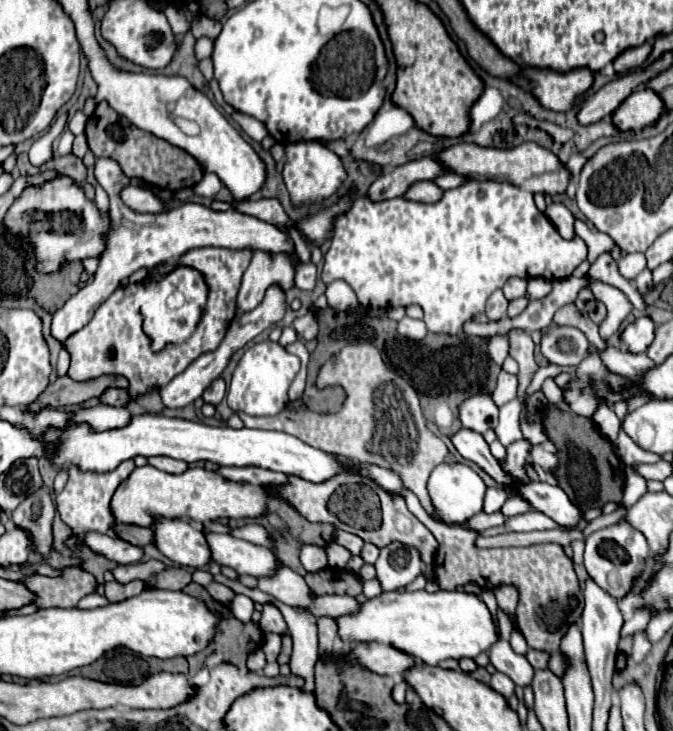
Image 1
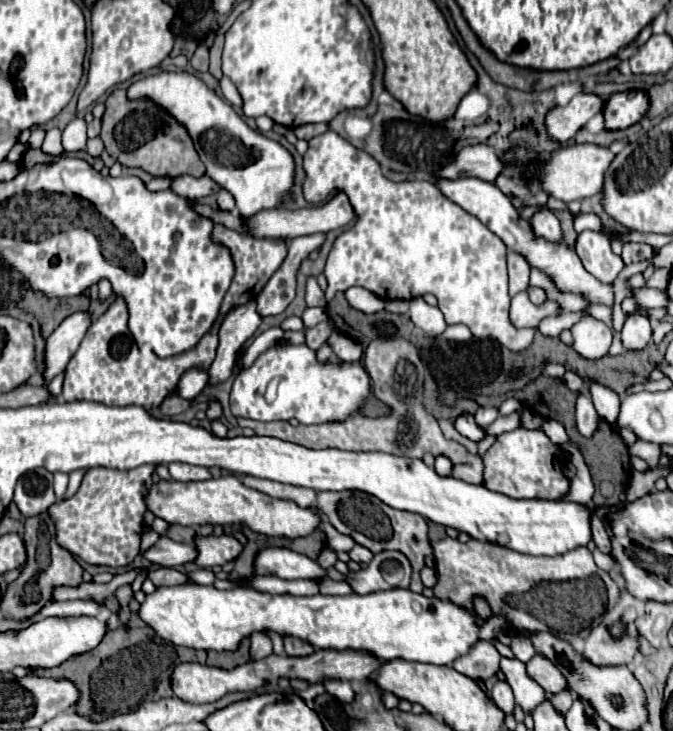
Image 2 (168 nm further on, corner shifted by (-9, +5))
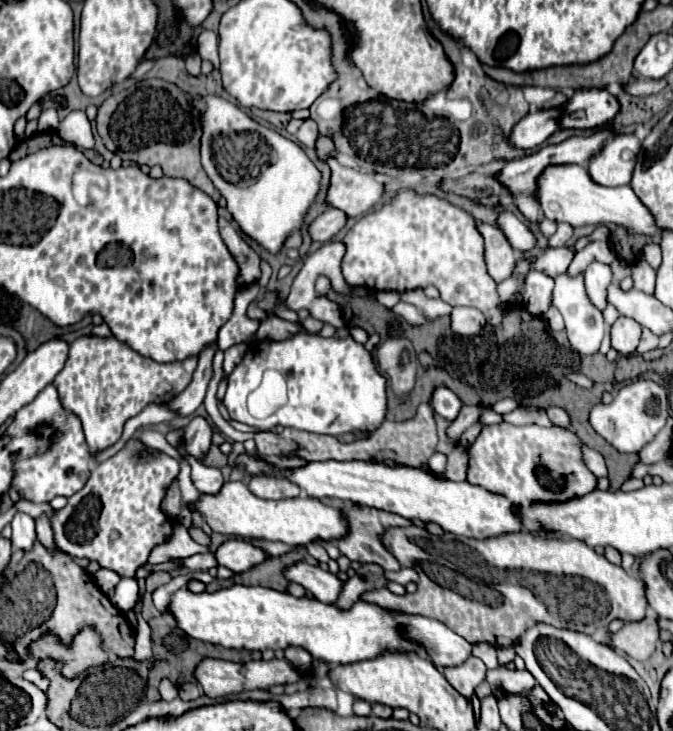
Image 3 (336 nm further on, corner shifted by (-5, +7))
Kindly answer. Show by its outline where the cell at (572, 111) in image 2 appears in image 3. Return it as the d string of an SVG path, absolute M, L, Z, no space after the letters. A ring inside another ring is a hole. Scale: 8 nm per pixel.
M552 107L536 113L528 113L512 131L512 143L522 149L532 149L542 145L554 131L560 129L560 119L564 109Z

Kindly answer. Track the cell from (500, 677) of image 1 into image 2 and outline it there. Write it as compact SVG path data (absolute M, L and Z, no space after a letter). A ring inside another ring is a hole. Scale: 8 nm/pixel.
M498 681L494 685L494 689L490 691L490 701L504 713L510 715L514 711L514 697L512 697L512 689L506 681Z

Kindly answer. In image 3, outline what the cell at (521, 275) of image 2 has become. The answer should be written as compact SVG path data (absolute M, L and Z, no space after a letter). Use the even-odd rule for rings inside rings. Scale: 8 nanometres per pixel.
M480 223L478 231L484 237L486 265L490 269L490 275L494 277L496 283L510 279L516 269L516 255L510 249L506 237L502 237L502 231L498 227L488 225L488 223Z

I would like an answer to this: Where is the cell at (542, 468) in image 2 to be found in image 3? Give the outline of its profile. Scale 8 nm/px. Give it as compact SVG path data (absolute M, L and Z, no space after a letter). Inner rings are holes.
M510 423L488 425L468 449L468 481L472 485L482 485L494 493L502 493L512 501L512 505L532 501L566 501L572 497L580 497L594 491L596 487L596 477L586 469L582 461L580 445L582 443L578 441L578 437L562 427L518 427ZM540 467L544 467L546 471ZM546 473L556 475L550 475L550 485L546 485Z

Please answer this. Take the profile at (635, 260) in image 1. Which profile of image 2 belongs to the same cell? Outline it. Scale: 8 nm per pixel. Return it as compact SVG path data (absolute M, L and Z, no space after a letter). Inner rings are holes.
M596 231L580 233L576 243L576 253L586 271L590 271L602 283L612 283L618 277L618 273L624 269L622 259L614 255L610 249L610 239L602 233Z

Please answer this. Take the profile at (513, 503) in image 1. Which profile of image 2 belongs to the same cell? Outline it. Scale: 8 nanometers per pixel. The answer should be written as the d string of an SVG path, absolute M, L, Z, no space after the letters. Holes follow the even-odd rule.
M570 449L570 455L574 453L574 461L576 461L576 477L572 481L570 493L564 497L566 501L576 501L576 503L592 503L592 495L594 495L594 483L590 477L590 471L586 467L586 463L582 463L582 457L578 451Z

